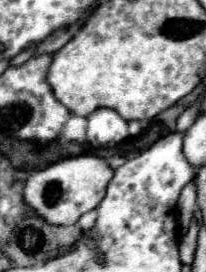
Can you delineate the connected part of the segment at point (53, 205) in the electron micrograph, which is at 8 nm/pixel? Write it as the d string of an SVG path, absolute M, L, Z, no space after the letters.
M91 154L63 158L45 170L33 172L25 182L25 202L33 206L49 224L75 224L85 212L97 208L105 196L105 188L113 178L107 160Z

